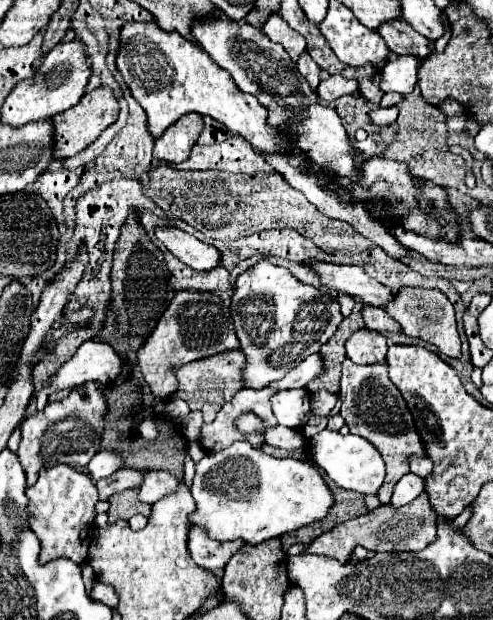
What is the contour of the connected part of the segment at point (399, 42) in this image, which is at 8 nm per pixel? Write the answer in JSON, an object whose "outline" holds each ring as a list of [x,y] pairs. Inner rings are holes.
{"outline":[[[403,18],[383,22],[379,26],[379,34],[385,38],[385,42],[395,54],[413,54],[419,58],[425,58],[429,54],[427,40],[417,34]]]}

